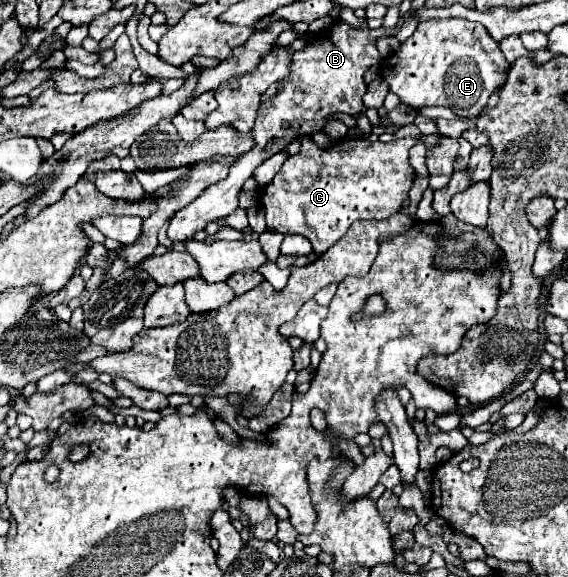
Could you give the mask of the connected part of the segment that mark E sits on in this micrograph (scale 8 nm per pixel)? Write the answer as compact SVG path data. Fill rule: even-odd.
M448 17L418 23L412 37L382 61L380 73L390 91L408 107L444 105L460 117L474 117L482 111L492 91L506 81L508 63L484 25Z

